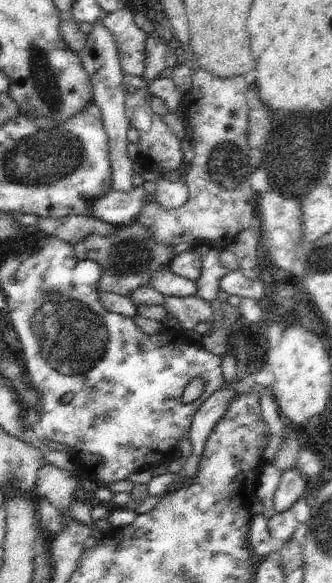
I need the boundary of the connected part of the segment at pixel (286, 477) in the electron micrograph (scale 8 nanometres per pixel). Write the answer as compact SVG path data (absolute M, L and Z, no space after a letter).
M297 469L283 471L279 477L277 491L273 495L273 511L279 515L279 513L291 509L295 499L299 499L303 495L305 485L307 485L307 479L301 471L297 471Z

